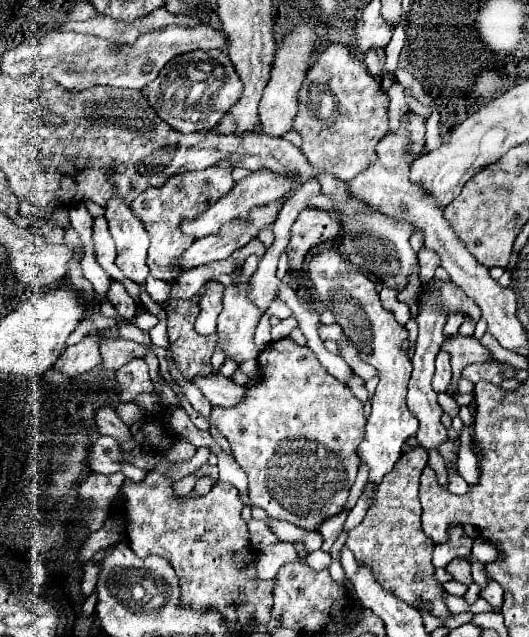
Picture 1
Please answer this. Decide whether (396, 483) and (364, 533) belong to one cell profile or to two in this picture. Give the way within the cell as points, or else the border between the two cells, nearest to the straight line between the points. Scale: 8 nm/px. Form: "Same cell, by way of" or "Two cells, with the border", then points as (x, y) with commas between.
Same cell, by way of (385, 511), (375, 530)

